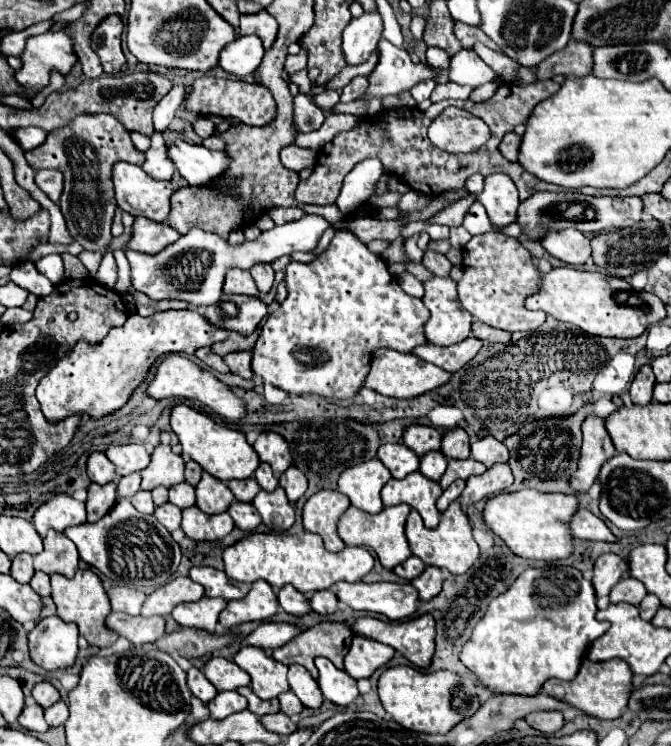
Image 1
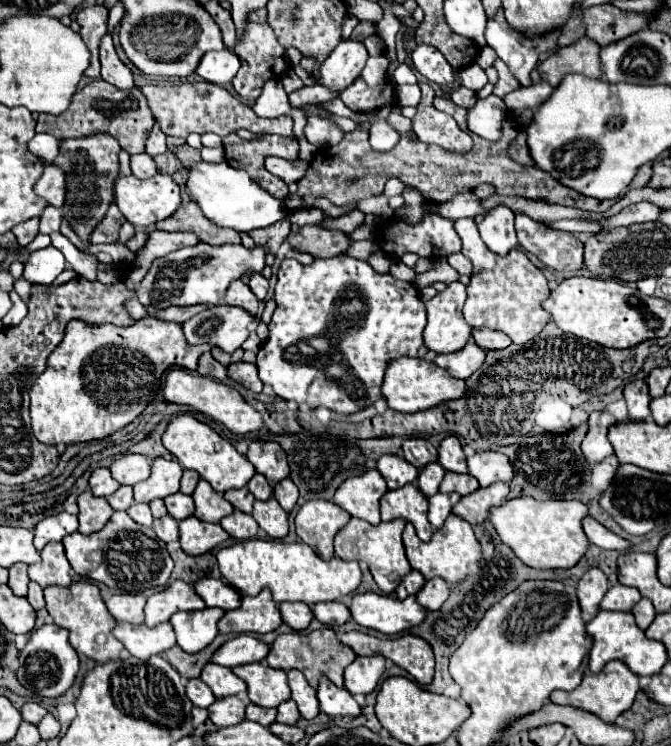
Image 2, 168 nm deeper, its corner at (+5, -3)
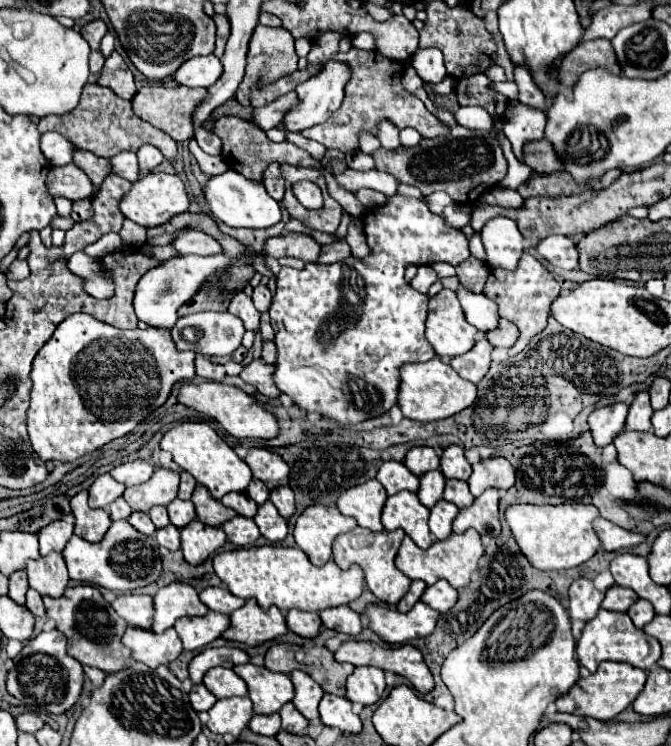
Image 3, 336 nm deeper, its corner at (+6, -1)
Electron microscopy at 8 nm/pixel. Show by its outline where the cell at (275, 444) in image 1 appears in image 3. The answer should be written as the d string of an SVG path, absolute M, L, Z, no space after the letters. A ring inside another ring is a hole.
M250 449L246 459L248 467L252 469L252 475L260 481L266 483L268 489L276 489L276 487L282 487L286 485L288 481L288 465L282 461L280 455L268 451L268 449Z

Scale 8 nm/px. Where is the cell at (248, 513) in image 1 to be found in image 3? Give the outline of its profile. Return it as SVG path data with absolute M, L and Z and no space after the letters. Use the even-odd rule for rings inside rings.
M240 515L226 521L226 525L222 525L222 529L224 529L228 541L232 541L236 547L250 547L260 537L256 523L248 517L240 517Z

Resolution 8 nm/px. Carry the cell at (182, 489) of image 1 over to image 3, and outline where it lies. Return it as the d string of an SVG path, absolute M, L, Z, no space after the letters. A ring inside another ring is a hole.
M174 499L168 505L168 515L170 515L170 523L176 525L178 529L186 527L190 521L196 519L196 511L192 501L182 501L182 499Z

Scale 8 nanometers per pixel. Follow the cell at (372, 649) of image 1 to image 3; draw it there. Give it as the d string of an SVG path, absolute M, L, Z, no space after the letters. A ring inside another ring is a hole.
M356 667L354 673L348 677L346 683L346 697L352 703L360 703L360 705L374 705L376 701L380 701L382 693L384 693L384 673L380 669L374 667Z

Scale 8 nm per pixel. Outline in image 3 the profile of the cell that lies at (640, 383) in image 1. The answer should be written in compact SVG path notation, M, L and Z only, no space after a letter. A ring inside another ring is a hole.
M646 391L638 393L634 403L630 405L628 419L626 419L626 429L628 431L652 431L652 407L650 407L650 397Z

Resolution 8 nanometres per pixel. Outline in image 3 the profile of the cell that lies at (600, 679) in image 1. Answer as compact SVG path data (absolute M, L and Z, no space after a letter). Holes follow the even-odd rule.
M604 661L598 667L598 673L594 673L586 679L578 679L576 685L564 697L560 697L556 701L556 709L560 713L572 713L572 715L580 715L580 717L592 717L598 721L610 721L618 713L622 713L628 705L632 705L632 701L644 689L646 677L648 677L648 673L638 667Z

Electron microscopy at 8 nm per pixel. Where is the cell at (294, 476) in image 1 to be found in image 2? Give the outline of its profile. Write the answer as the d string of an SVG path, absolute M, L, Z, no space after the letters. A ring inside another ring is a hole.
M287 477L283 481L279 481L273 489L273 497L279 501L279 505L285 509L285 511L291 511L299 499L299 491L295 487L295 483Z

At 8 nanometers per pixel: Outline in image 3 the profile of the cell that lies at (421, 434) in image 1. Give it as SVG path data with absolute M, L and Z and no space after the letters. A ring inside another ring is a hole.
M412 447L412 449L406 453L404 465L406 465L416 477L422 477L424 473L440 467L440 457L436 455L436 451L434 451L432 447Z

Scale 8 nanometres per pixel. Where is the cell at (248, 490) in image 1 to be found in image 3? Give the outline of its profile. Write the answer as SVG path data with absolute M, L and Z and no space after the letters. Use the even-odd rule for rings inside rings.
M228 493L222 497L222 503L230 509L234 509L238 515L242 517L254 517L258 505L254 501L250 501L250 497L246 497L246 493Z

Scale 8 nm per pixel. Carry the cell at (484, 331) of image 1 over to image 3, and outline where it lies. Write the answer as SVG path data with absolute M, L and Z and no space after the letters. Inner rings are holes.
M500 319L500 327L486 333L486 337L494 347L506 347L508 349L508 347L512 347L516 343L516 339L520 337L520 331L518 331L518 327L514 323L510 323L506 319Z

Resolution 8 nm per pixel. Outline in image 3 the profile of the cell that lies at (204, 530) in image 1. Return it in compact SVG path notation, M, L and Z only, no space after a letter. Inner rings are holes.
M194 519L180 533L182 533L182 553L190 565L204 563L216 549L220 549L226 543L226 535L222 529L202 525L198 519Z

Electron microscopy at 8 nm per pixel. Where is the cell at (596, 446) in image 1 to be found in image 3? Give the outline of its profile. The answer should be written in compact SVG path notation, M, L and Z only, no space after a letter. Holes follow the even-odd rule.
M614 403L608 407L594 409L588 417L588 425L598 447L606 447L614 441L616 435L624 431L624 421L628 415L626 403Z

